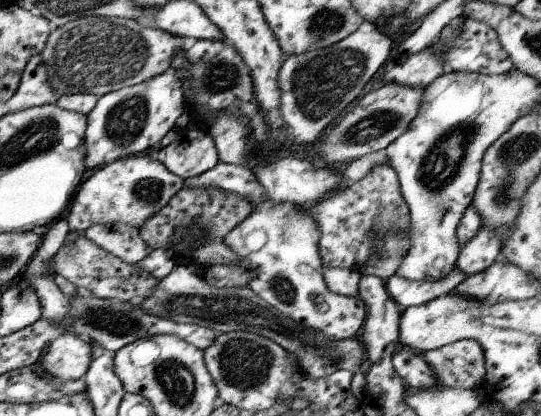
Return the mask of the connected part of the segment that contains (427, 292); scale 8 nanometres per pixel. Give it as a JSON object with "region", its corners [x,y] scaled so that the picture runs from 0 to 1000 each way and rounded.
{"region":[[[839,642],[823,668],[808,675],[760,675],[745,661],[725,661],[710,673],[717,712],[745,745],[762,733],[774,733],[806,714],[826,709],[839,685],[861,668]]]}

